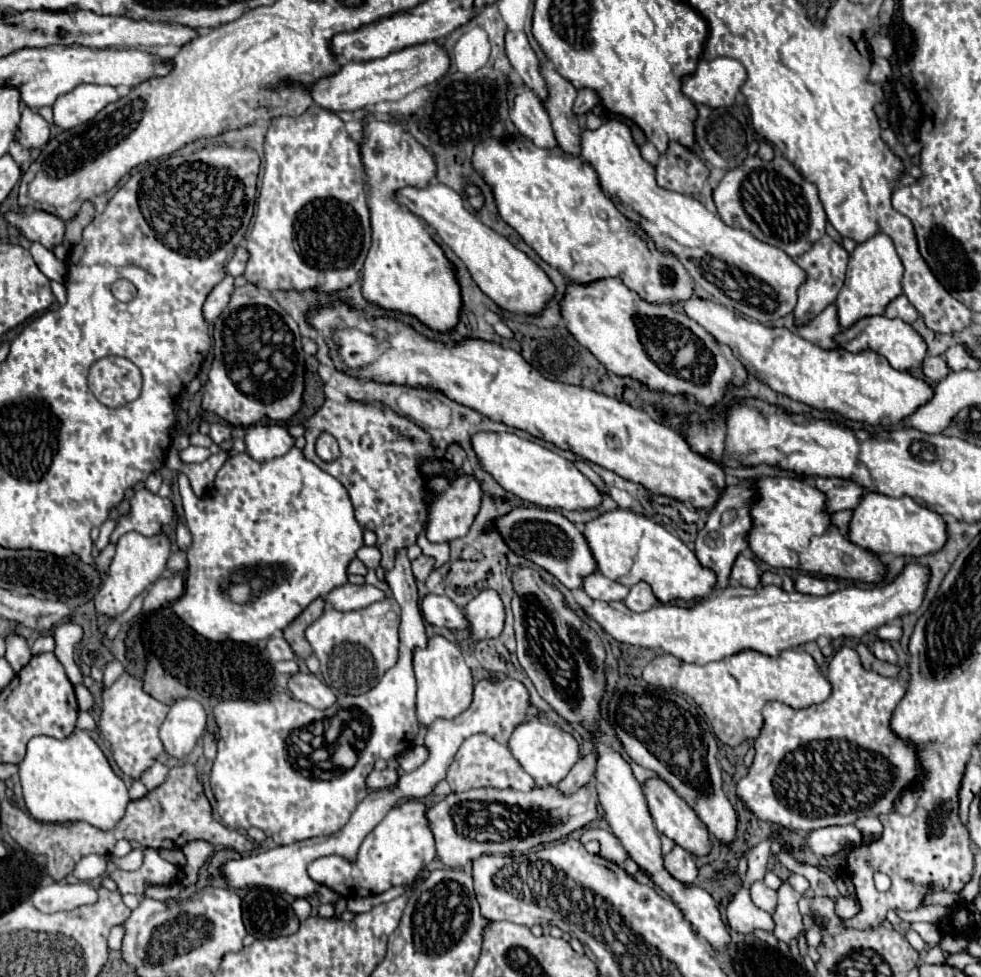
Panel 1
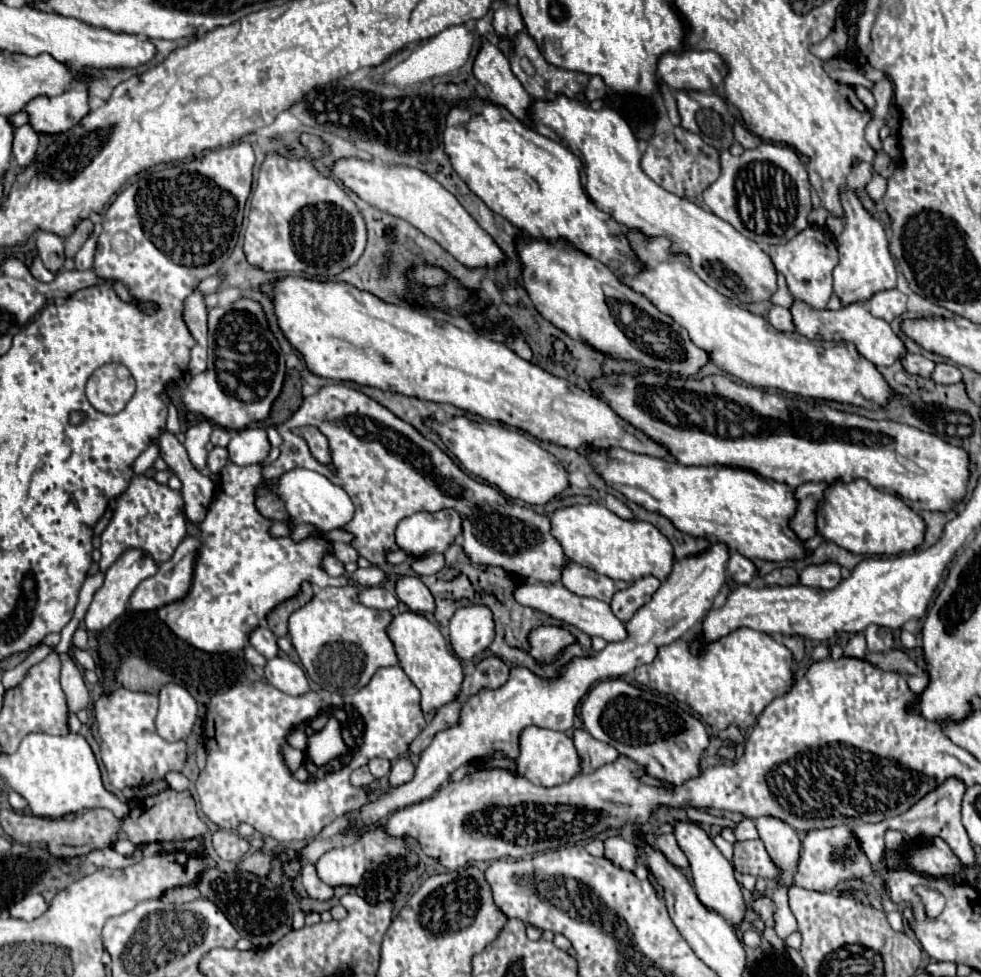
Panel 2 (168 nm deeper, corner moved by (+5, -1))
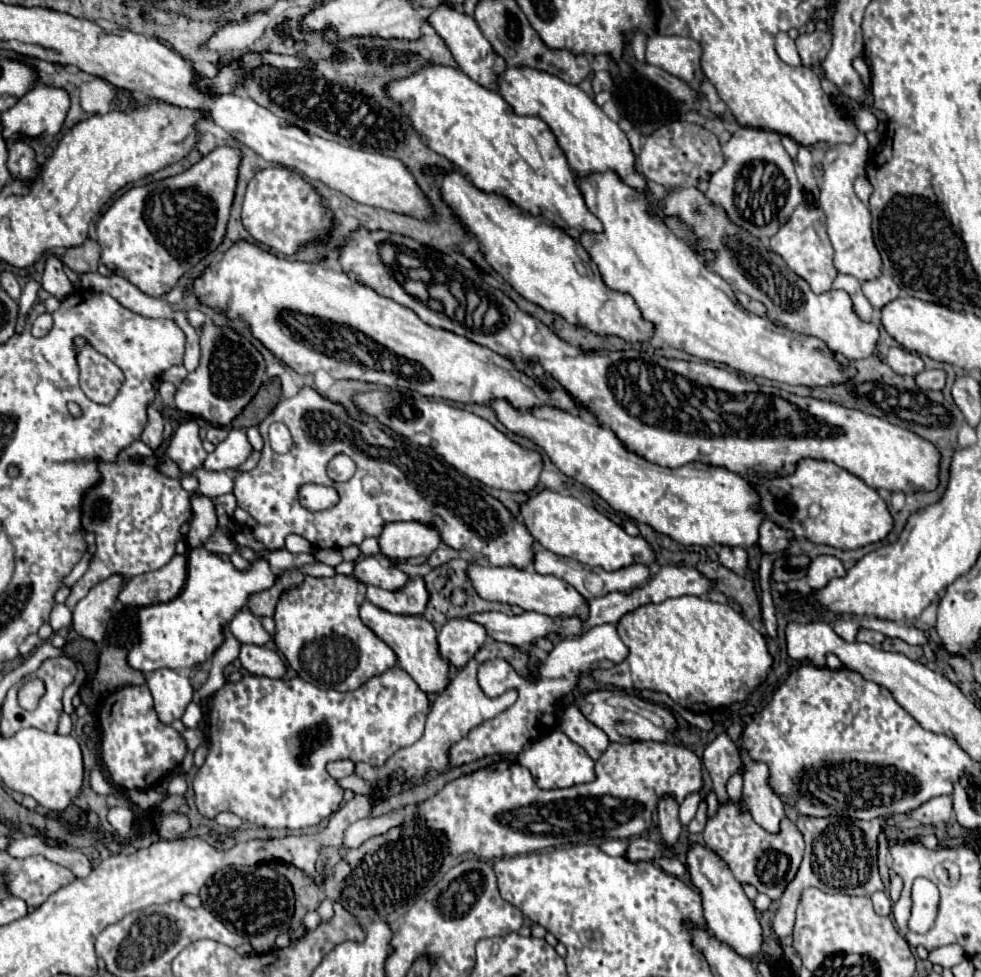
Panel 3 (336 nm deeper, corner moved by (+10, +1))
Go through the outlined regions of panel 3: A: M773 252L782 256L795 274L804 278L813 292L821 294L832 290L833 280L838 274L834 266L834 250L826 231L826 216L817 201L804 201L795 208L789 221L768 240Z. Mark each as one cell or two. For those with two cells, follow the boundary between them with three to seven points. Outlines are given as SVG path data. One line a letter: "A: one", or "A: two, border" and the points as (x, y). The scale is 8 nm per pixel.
A: one

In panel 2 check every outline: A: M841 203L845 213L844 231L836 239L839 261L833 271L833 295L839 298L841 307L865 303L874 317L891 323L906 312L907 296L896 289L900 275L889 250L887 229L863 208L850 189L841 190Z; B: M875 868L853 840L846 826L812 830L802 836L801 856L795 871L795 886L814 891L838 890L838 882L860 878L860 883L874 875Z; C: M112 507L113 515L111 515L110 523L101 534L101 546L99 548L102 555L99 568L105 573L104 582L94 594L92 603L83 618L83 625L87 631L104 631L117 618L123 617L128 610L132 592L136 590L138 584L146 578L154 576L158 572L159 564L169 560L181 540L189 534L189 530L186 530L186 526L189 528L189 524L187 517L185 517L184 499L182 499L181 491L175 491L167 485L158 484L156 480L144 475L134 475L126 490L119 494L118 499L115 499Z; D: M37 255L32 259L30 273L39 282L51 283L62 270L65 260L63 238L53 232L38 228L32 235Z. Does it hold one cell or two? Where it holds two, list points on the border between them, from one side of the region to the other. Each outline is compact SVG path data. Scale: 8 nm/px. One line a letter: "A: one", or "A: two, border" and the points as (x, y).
A: two, border (895, 288), (892, 287), (878, 291), (865, 303)
B: one
C: two, border (158, 565), (145, 551), (130, 547), (107, 568), (105, 573)
D: two, border (36, 255), (48, 269), (55, 273)

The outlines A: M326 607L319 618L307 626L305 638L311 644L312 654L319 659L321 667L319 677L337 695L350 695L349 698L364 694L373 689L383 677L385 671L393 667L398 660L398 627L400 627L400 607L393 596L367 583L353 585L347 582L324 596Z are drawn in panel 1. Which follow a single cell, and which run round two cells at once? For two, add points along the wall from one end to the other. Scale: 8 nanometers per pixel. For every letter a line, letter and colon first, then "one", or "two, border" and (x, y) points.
A: two, border (387, 595), (362, 608), (353, 610), (338, 610), (330, 603), (326, 604)

